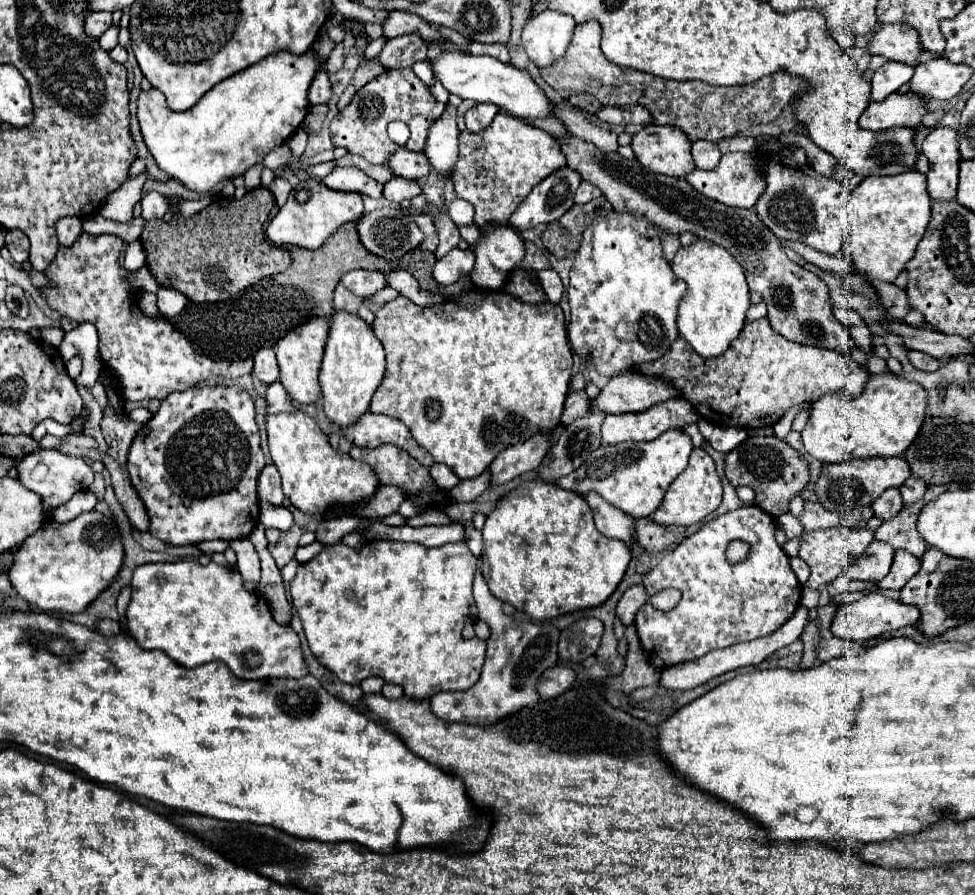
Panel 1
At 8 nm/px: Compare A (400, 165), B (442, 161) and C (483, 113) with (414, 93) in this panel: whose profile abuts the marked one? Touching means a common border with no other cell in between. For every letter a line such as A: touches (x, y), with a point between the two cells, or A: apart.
A: touches (412, 150)
B: touches (431, 125)
C: apart

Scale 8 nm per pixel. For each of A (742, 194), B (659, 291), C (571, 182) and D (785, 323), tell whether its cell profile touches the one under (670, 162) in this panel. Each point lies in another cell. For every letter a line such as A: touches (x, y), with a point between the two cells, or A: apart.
A: touches (690, 172)
B: apart
C: apart
D: touches (656, 173)

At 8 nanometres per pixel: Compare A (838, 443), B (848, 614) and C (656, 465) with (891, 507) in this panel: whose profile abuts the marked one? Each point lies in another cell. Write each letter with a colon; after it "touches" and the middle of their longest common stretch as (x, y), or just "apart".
A: apart
B: apart
C: apart

